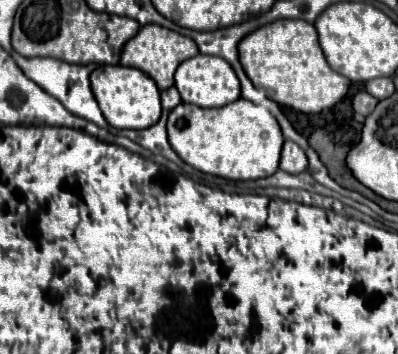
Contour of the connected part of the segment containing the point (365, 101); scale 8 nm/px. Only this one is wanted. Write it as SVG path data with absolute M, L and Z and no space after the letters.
M358 92L358 94L354 96L354 100L352 100L354 110L356 110L358 114L362 114L362 116L368 116L368 112L372 112L372 108L376 108L376 104L378 104L378 98L370 96L368 92Z

